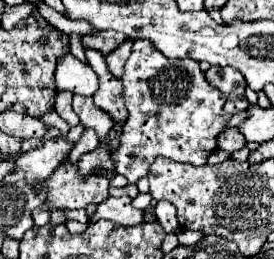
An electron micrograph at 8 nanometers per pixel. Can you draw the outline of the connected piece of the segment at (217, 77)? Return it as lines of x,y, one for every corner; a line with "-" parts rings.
213,66
205,72
207,82
219,88
227,96
227,104
223,106
229,114
237,114
241,110
249,108
249,102
245,98
245,78
241,78
239,70
233,70
229,66

